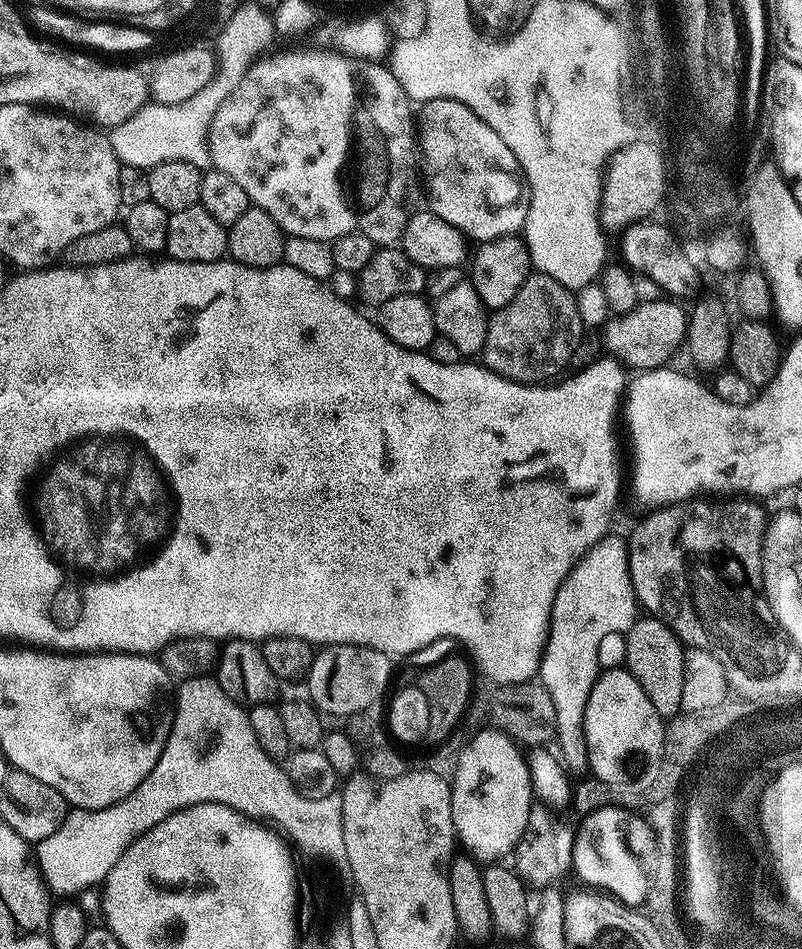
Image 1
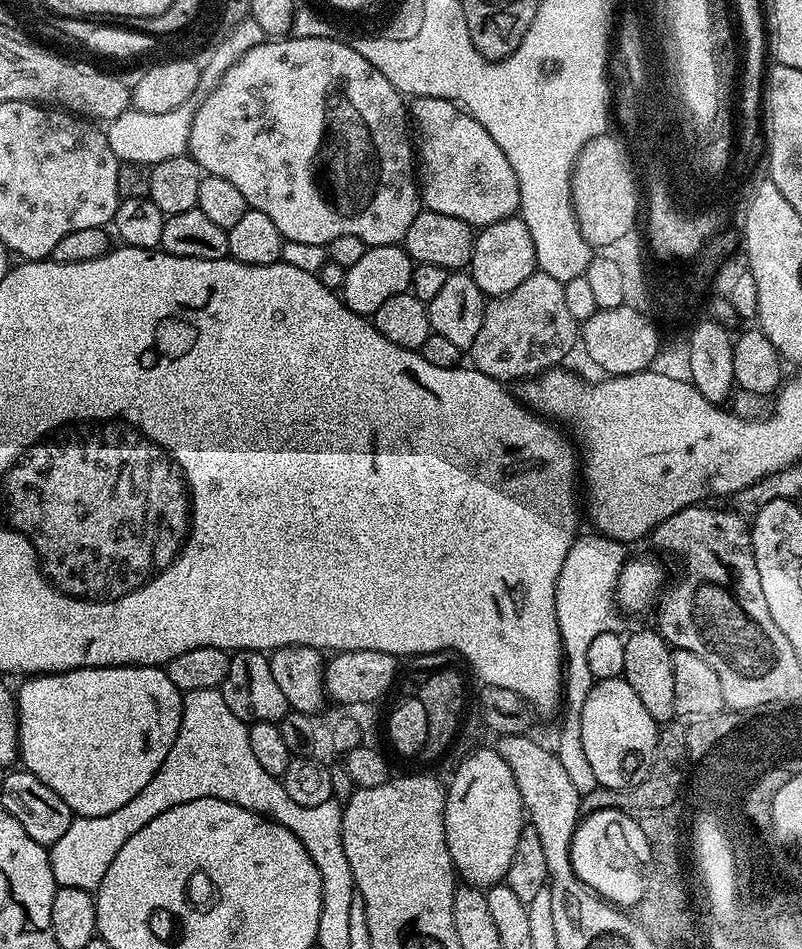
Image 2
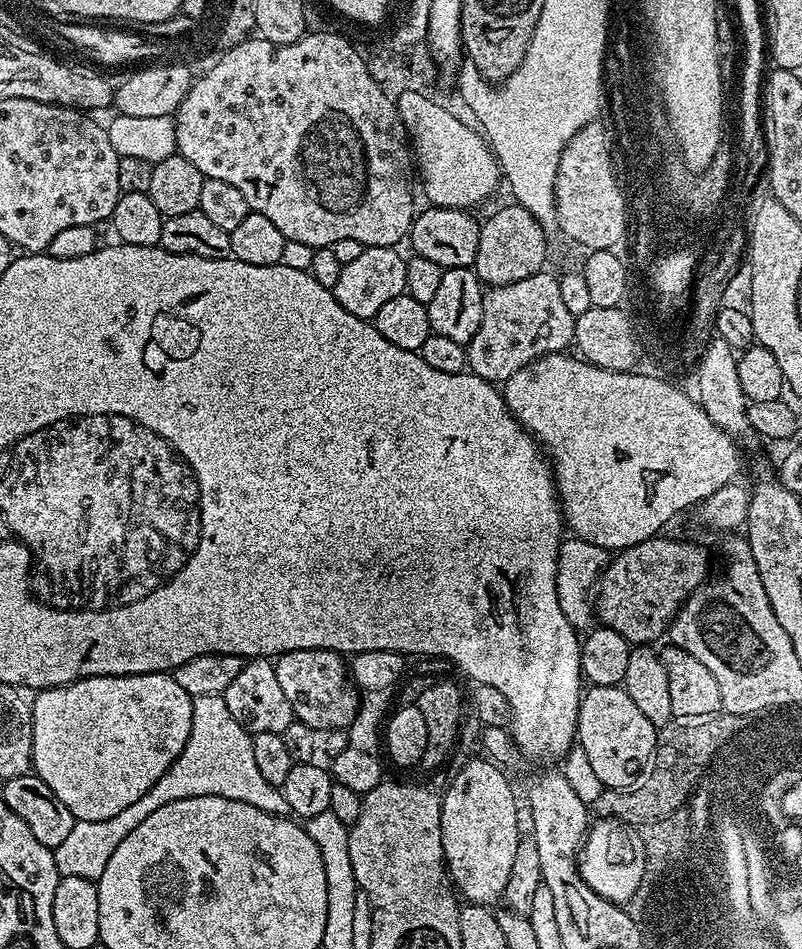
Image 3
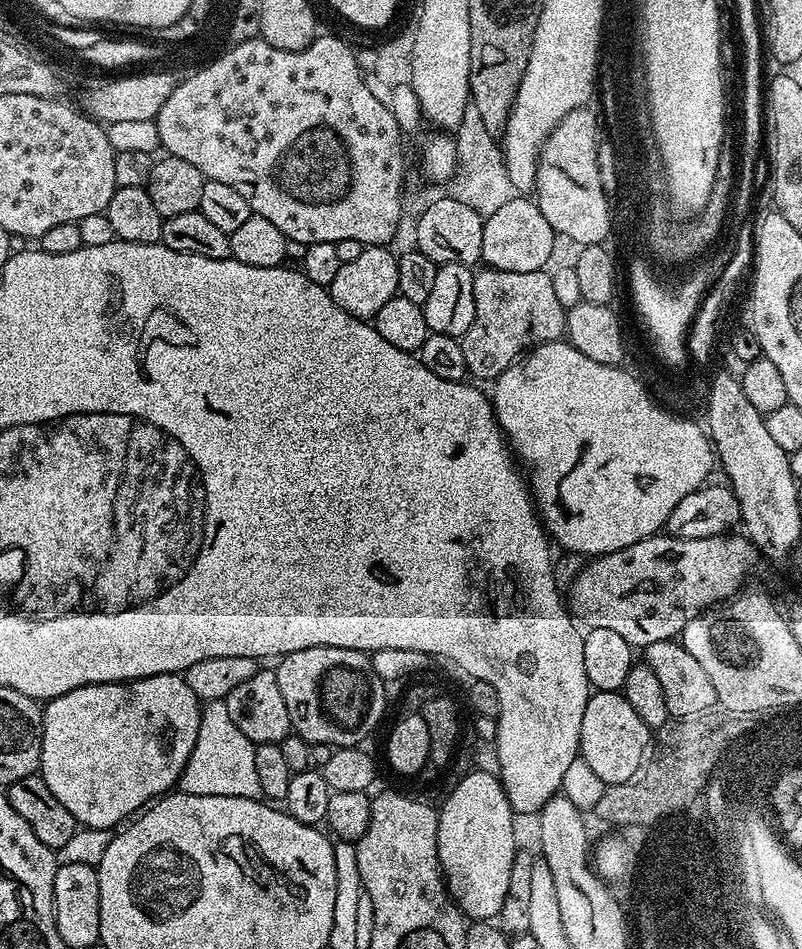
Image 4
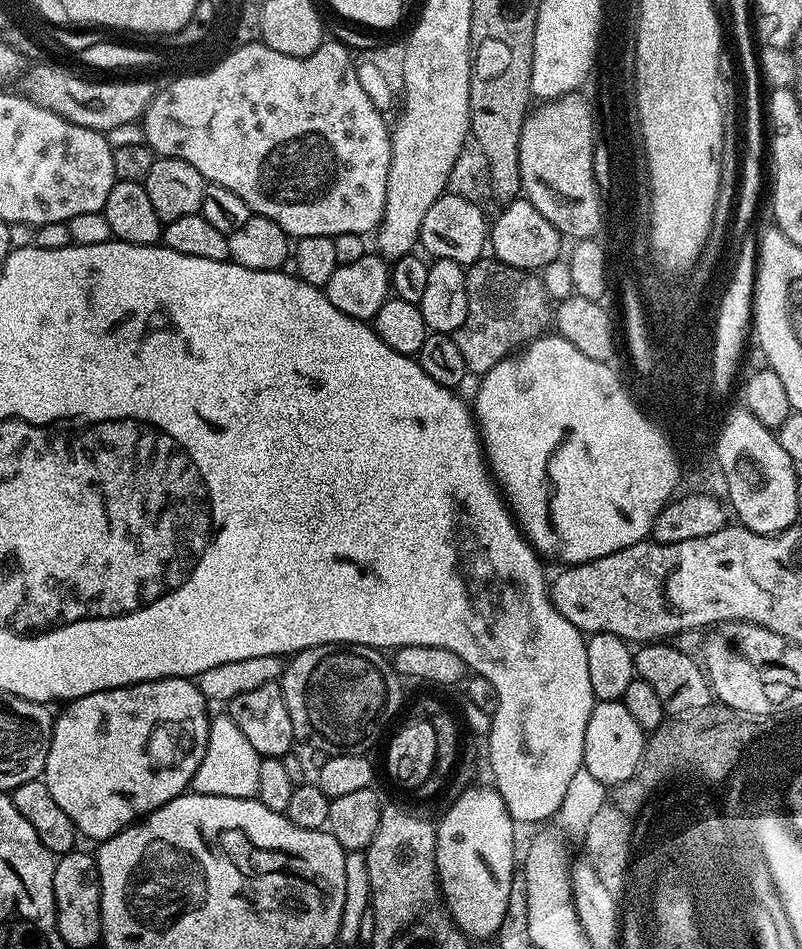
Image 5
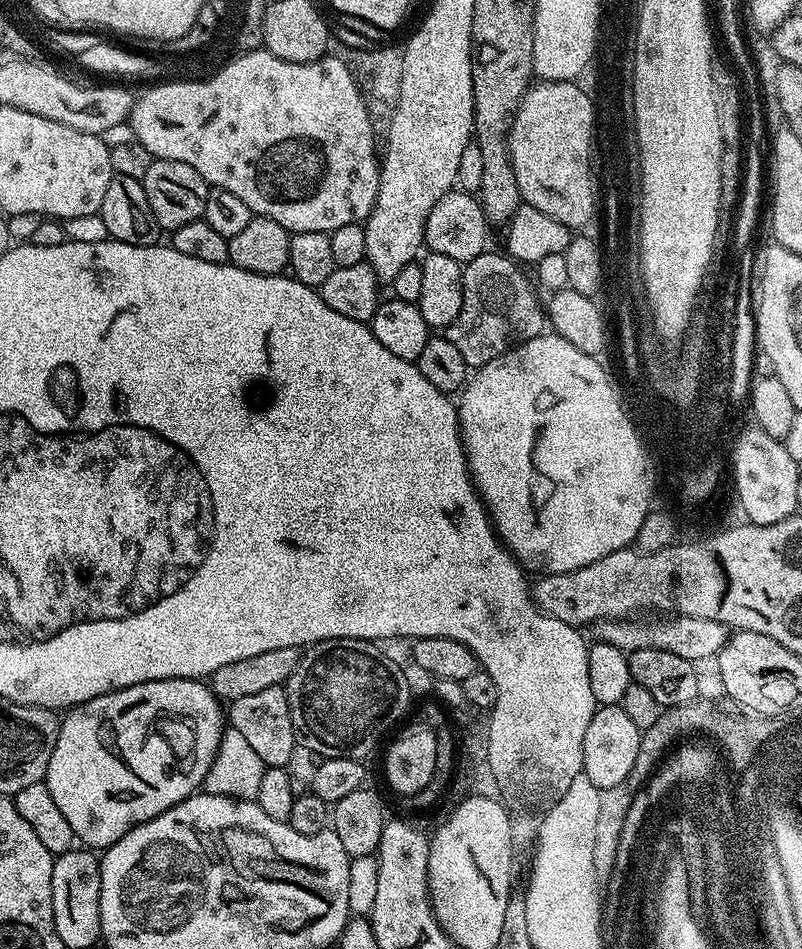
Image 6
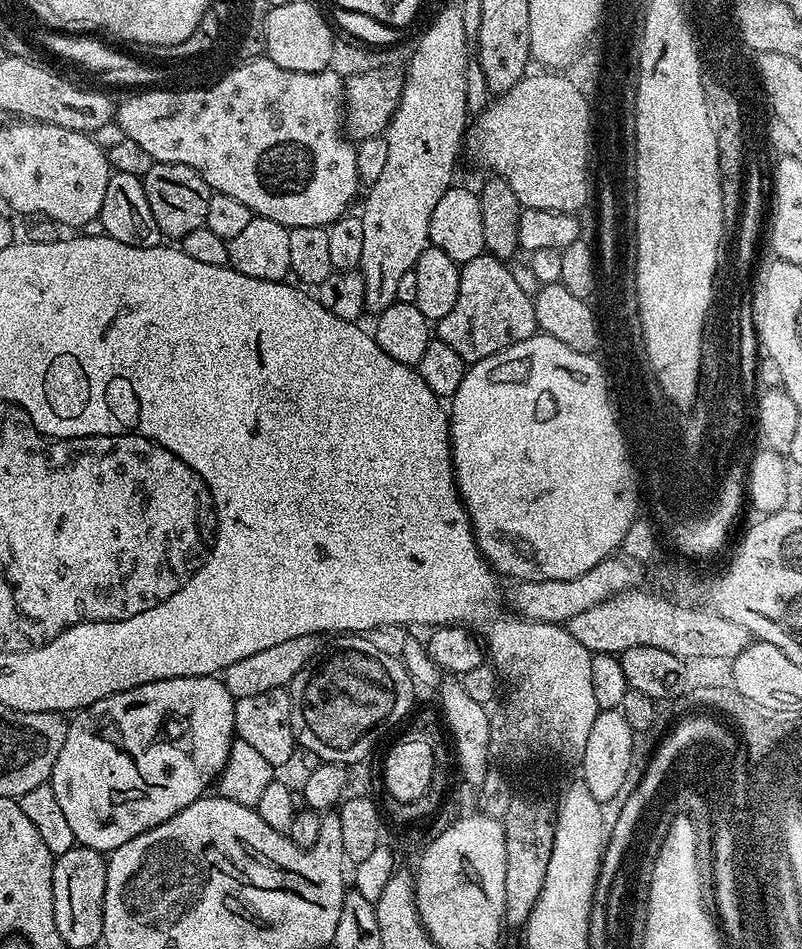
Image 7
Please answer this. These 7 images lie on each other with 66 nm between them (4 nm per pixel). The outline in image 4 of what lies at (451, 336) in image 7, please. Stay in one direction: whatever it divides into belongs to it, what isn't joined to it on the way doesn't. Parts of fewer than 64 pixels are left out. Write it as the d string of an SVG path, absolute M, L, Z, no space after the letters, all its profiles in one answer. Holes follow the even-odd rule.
M487 266L481 267L479 271L474 275L474 322L470 330L466 330L460 345L466 358L468 376L476 382L492 382L529 350L537 348L540 344L561 339L566 332L566 310L554 295L554 282L547 271L514 274Z

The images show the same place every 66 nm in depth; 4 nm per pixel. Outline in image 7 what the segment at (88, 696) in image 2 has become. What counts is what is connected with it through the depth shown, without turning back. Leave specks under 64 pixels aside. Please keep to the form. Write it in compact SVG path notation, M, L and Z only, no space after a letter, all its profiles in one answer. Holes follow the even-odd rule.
M219 675L214 676L179 676L178 678L166 678L155 680L149 684L143 684L137 688L131 688L118 694L110 694L98 702L94 702L88 708L81 708L71 717L66 742L62 742L62 751L58 754L58 762L54 762L51 786L58 802L62 805L62 811L68 820L70 830L74 830L74 838L77 845L92 848L96 852L110 854L118 846L130 842L130 838L138 838L138 834L146 834L154 826L174 818L186 806L190 806L195 800L213 787L214 781L226 766L226 760L232 749L232 741L236 736L234 726L234 706L237 700L232 697L230 690L226 690L223 679Z

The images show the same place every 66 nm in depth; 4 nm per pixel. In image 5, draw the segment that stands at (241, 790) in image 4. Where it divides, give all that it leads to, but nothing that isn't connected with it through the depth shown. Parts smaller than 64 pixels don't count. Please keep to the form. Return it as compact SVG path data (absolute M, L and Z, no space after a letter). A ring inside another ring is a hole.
M227 714L213 715L208 725L206 754L194 774L190 785L191 791L201 792L207 796L225 796L226 798L253 799L258 790L258 766L260 755L250 746L250 741L234 726Z

